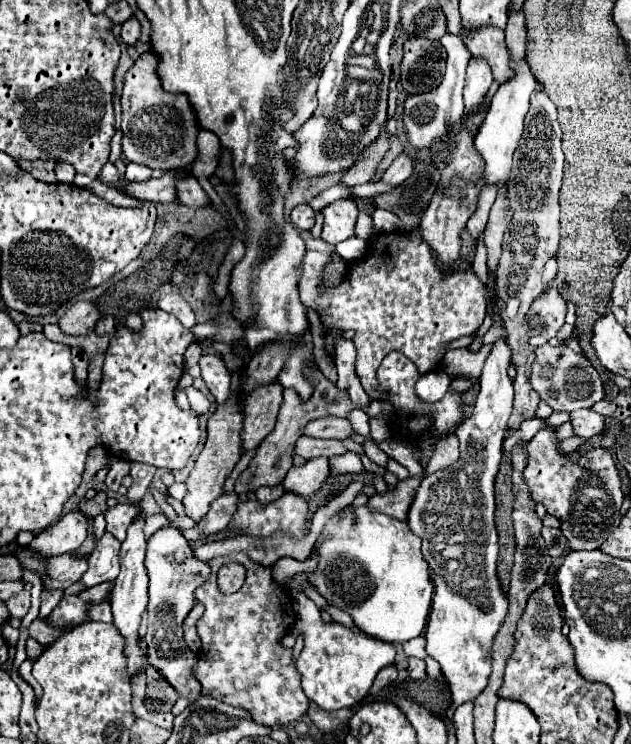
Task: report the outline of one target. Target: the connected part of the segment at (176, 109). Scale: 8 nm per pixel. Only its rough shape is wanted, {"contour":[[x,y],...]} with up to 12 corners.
{"contour":[[155,54],[125,74],[123,154],[159,172],[197,158],[187,96],[163,92]]}

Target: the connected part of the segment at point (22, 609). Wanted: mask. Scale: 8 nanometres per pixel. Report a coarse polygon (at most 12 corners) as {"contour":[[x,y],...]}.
{"contour":[[21,590],[5,604],[13,618],[29,612],[29,590]]}

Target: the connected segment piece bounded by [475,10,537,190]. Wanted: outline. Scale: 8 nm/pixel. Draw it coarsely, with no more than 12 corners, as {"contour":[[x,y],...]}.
{"contour":[[509,10],[515,76],[499,86],[475,136],[485,184],[505,188],[535,90],[525,14]]}

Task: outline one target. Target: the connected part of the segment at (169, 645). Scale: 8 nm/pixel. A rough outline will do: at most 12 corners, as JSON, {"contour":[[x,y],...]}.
{"contour":[[177,528],[147,542],[147,662],[195,702],[181,624],[207,578]]}

